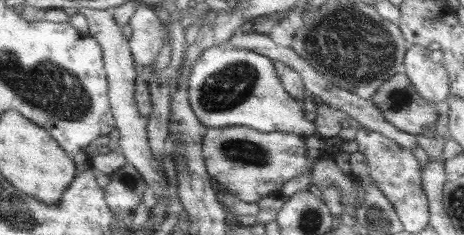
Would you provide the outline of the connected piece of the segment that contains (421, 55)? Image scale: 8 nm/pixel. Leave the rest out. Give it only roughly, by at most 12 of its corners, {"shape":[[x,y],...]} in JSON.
{"shape":[[407,46],[402,73],[424,102],[448,96],[447,72],[425,46]]}

